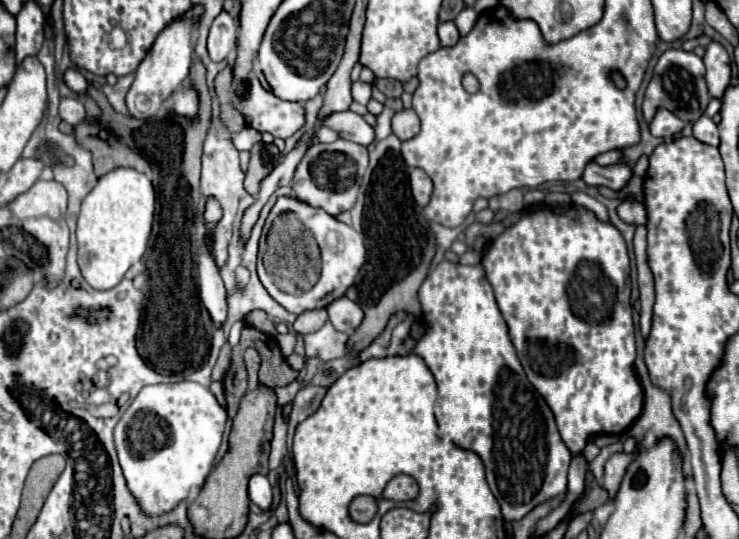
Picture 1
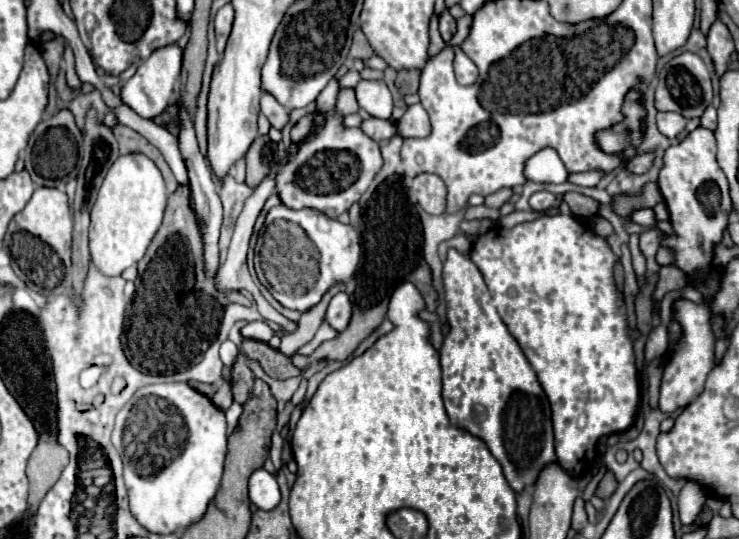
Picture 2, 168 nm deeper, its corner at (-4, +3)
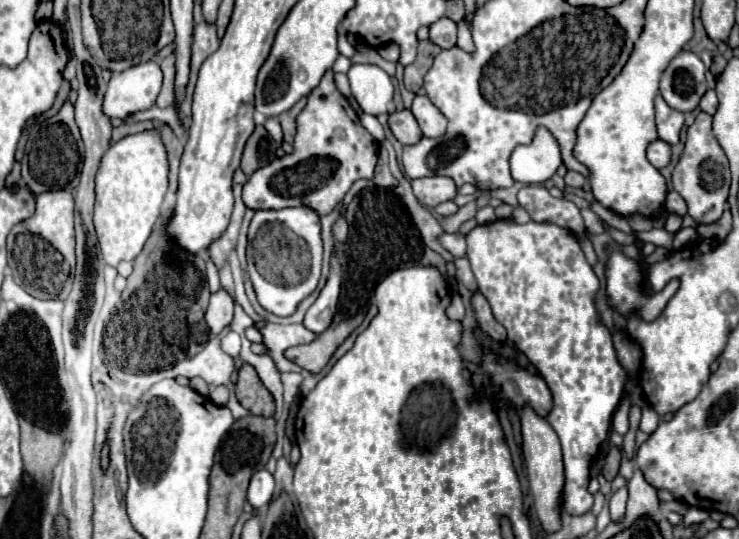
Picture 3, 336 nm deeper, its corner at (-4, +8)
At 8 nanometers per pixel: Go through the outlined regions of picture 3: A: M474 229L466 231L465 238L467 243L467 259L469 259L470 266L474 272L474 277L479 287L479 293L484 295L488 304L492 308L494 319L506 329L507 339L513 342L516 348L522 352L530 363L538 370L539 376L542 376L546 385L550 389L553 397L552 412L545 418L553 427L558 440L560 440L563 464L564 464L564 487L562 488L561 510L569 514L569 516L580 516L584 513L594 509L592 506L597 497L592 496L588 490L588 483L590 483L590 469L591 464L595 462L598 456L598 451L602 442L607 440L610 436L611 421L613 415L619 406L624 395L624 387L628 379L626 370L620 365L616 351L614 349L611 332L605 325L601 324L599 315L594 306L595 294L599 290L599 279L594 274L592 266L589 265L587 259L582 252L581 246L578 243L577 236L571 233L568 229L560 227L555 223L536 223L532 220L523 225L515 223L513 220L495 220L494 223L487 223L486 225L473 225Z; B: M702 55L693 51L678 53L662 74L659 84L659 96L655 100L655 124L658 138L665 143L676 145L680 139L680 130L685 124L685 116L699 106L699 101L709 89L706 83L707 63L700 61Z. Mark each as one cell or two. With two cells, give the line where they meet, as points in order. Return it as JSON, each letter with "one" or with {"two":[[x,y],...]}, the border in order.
{"A":"one","B":{"two":[[659,96],[670,106],[680,110],[685,115]]}}

